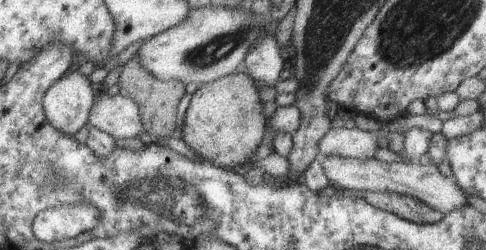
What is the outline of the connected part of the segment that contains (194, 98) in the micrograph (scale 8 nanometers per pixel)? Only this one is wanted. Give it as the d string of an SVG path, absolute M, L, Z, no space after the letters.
M229 73L213 82L200 84L193 91L179 137L201 162L224 169L245 164L264 140L266 130L262 108L253 79L246 73Z

